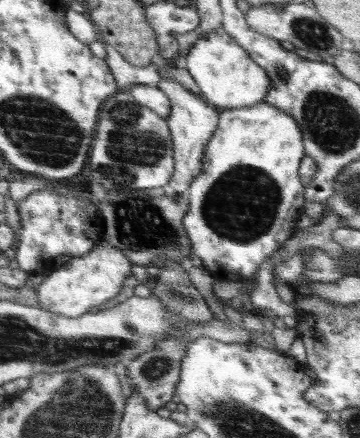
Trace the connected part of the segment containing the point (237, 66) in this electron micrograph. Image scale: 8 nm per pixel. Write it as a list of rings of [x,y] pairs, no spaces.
[[[211,30],[202,35],[192,46],[184,61],[184,68],[191,74],[199,88],[199,95],[218,110],[245,108],[259,104],[268,95],[271,78],[257,62],[225,30]]]

